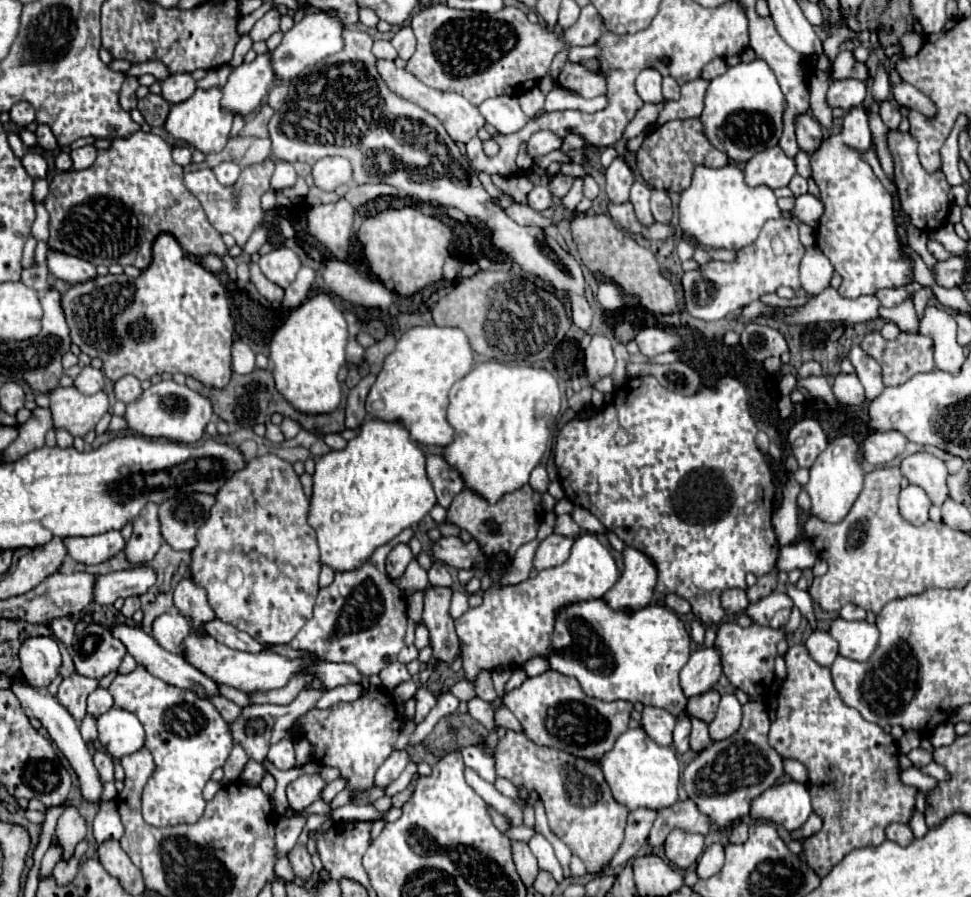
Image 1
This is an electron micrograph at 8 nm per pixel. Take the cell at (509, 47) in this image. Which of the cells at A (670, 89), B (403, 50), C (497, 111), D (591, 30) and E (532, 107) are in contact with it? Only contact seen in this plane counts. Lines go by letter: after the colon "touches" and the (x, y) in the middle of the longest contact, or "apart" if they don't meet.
A: apart
B: touches (416, 42)
C: touches (499, 94)
D: touches (565, 37)
E: touches (527, 90)

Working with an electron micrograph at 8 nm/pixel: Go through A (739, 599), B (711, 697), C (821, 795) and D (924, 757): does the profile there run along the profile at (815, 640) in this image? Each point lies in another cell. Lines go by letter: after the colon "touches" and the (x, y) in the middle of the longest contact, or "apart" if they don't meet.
A: apart
B: apart
C: touches (813, 658)
D: apart

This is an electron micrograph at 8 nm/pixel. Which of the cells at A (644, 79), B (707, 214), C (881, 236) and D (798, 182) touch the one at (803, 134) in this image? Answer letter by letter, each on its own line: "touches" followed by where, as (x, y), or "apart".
A: apart
B: apart
C: touches (819, 146)
D: apart

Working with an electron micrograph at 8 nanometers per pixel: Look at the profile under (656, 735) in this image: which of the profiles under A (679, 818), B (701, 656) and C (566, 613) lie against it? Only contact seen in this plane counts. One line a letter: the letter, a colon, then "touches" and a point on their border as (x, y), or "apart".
A: apart
B: apart
C: touches (662, 708)

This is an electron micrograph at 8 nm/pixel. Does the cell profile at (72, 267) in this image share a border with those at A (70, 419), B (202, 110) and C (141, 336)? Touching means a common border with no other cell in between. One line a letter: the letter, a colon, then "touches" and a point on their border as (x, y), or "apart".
A: apart
B: apart
C: touches (84, 280)

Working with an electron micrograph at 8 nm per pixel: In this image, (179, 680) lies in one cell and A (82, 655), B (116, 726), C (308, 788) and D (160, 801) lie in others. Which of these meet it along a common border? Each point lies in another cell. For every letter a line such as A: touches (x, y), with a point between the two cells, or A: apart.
A: touches (118, 639)
B: apart
C: apart
D: touches (169, 683)

